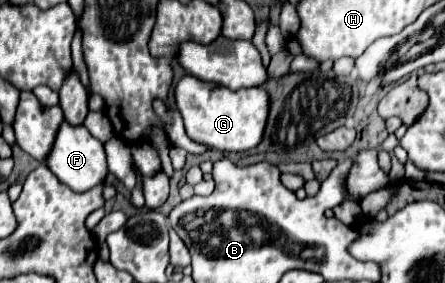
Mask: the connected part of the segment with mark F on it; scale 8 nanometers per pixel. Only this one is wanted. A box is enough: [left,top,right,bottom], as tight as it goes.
[45,123,109,193]

